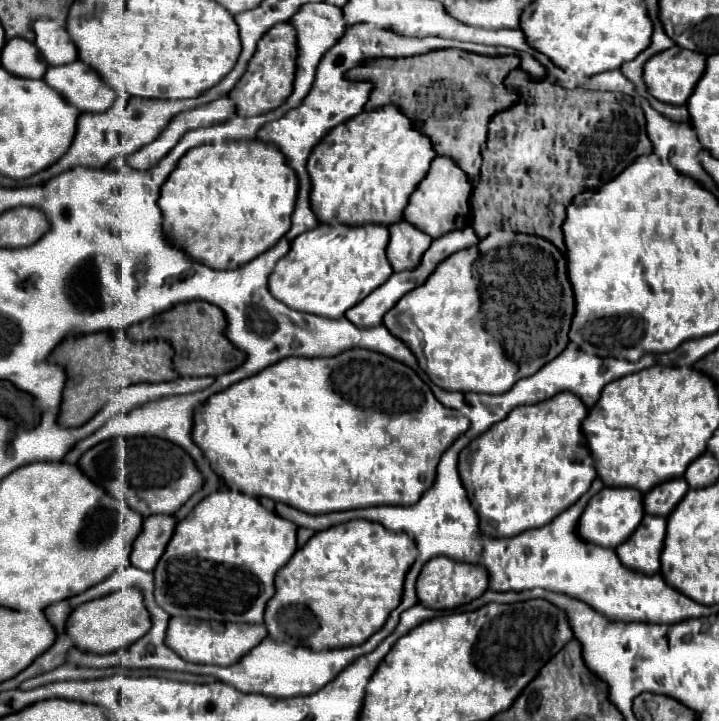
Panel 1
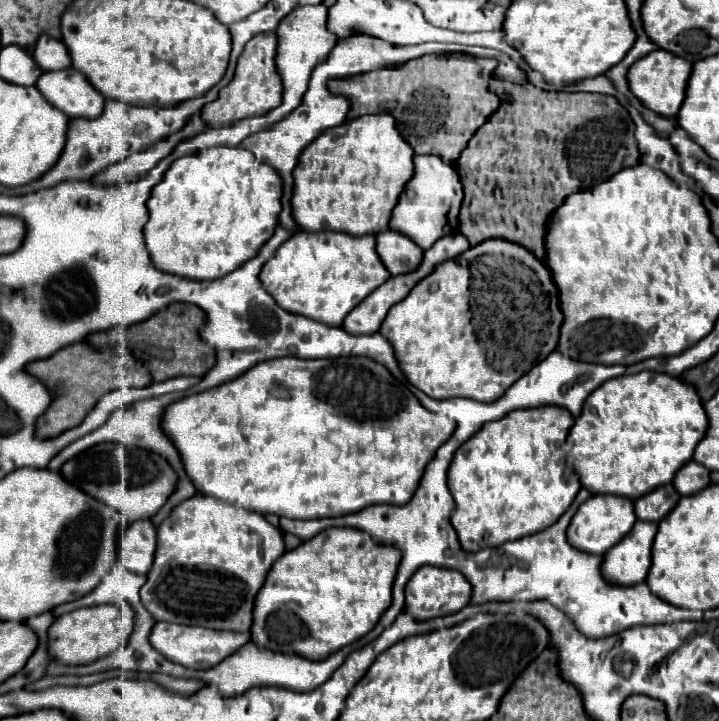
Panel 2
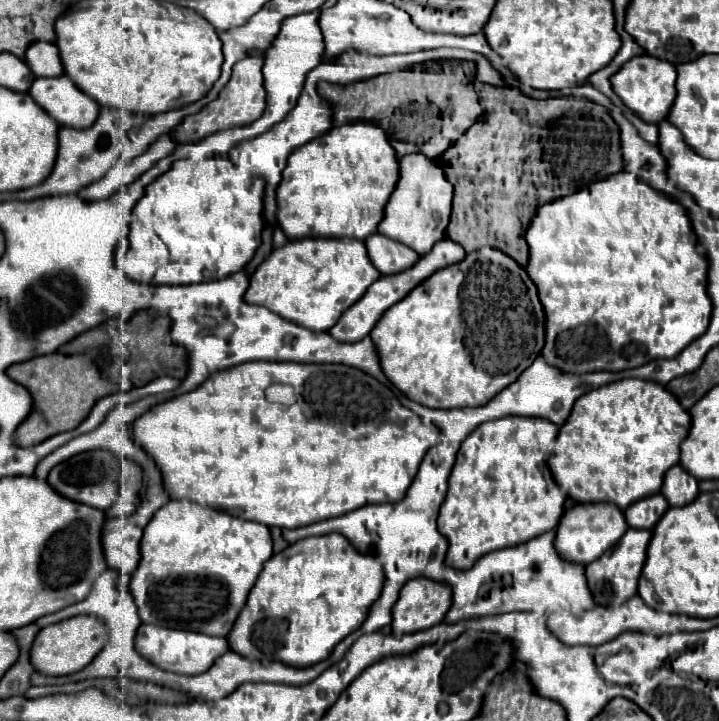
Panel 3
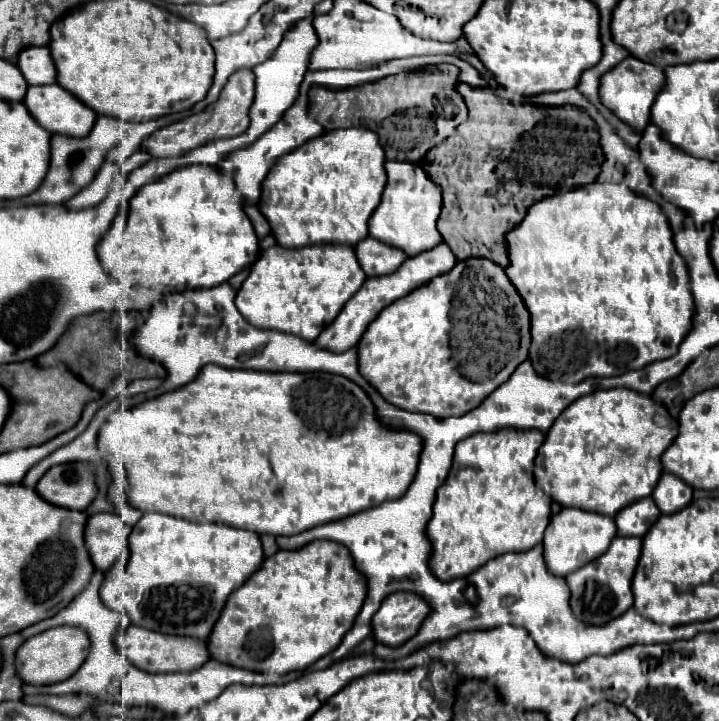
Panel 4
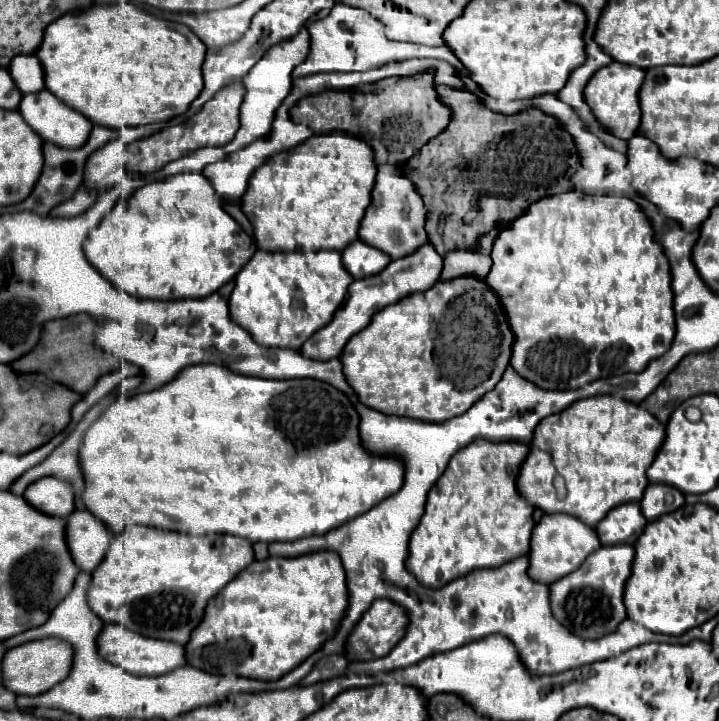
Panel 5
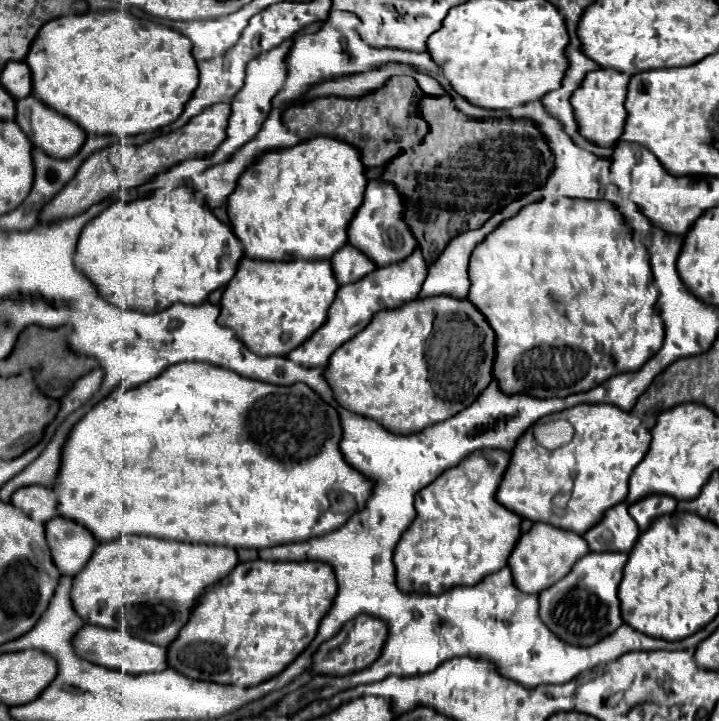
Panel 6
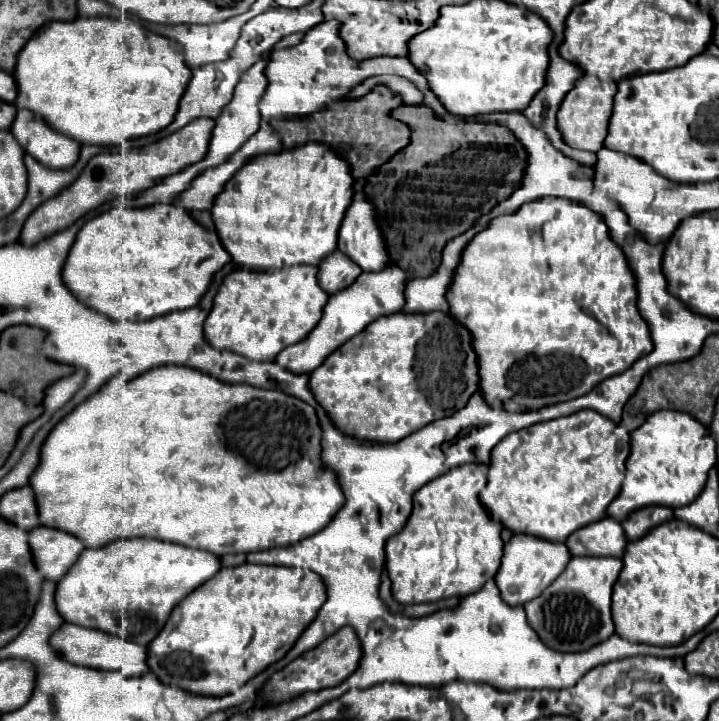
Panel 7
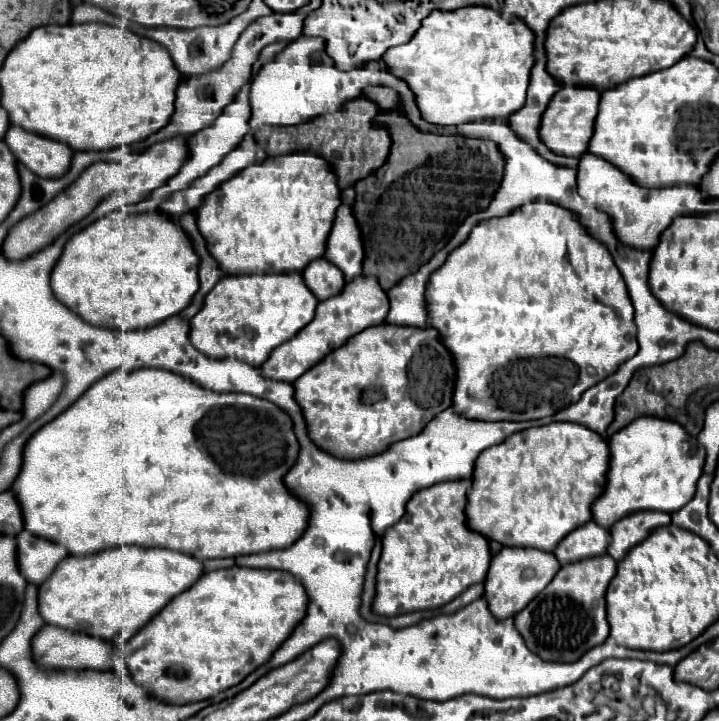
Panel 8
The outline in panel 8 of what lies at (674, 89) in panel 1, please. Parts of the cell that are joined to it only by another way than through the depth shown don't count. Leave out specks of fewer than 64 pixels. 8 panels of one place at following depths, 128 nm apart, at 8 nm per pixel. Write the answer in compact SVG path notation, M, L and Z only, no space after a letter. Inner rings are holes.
M560 88L542 114L540 128L538 128L540 140L554 154L580 158L586 152L588 140L594 130L594 118L598 114L598 98L600 98L600 92L592 88Z

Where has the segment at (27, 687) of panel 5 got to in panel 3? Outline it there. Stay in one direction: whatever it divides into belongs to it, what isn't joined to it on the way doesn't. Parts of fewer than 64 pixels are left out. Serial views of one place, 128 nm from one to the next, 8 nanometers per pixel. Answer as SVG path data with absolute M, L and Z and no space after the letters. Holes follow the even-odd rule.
M74 616L74 618L62 620L38 632L30 650L30 664L34 666L36 672L46 676L74 674L76 670L82 670L86 664L92 662L96 652L100 652L100 648L104 646L106 636L108 636L106 626L94 616Z

